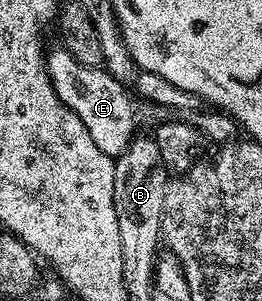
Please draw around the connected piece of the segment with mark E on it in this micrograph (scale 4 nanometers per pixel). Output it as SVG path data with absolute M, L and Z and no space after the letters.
M64 46L49 48L45 54L45 65L53 83L55 94L63 106L67 106L77 115L79 122L87 126L87 134L91 134L95 146L103 150L103 154L116 158L127 150L127 146L138 135L137 104L134 93L125 89L126 85L117 80L104 67L88 68L70 54Z

